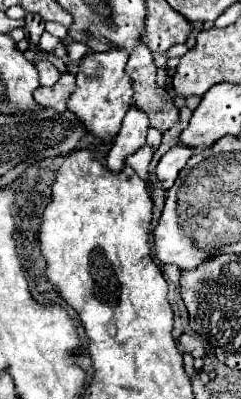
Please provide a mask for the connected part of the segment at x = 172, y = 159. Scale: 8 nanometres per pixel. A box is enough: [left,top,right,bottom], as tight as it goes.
[155,147,195,189]

